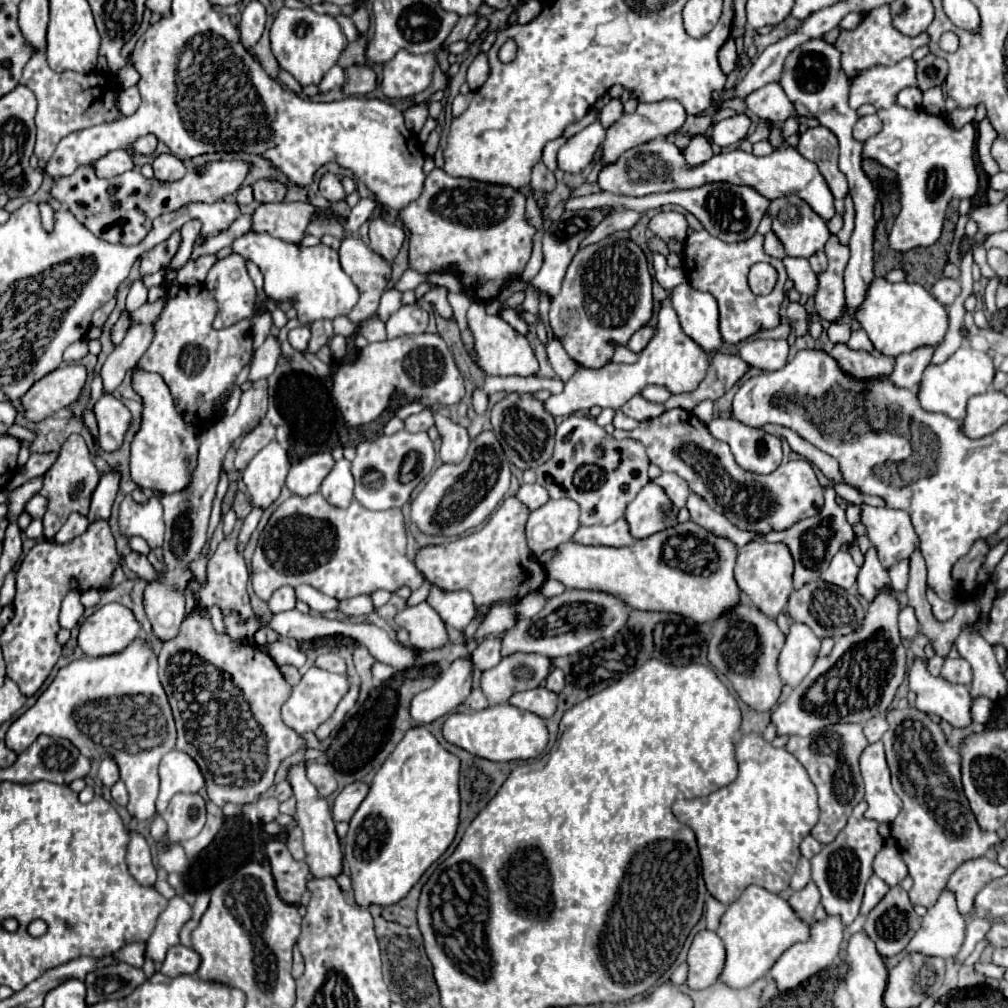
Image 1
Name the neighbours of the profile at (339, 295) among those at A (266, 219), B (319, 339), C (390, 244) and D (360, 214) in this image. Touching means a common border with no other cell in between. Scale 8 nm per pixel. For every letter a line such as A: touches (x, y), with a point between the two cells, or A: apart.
A: touches (275, 237)
B: touches (321, 318)
C: apart
D: apart

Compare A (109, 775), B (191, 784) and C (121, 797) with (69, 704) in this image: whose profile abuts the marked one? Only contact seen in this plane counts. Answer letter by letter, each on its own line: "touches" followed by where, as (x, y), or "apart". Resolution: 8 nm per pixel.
A: touches (114, 761)
B: touches (159, 778)
C: touches (127, 791)

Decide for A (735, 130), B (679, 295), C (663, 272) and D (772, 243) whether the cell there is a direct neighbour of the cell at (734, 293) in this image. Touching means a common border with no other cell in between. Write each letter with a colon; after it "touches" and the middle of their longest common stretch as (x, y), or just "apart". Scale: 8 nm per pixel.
A: apart
B: touches (717, 305)
C: touches (685, 274)
D: touches (767, 253)

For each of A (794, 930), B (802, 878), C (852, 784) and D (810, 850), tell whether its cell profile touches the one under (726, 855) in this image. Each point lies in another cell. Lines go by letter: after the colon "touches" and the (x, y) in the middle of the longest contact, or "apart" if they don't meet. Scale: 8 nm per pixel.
A: touches (755, 885)
B: touches (793, 873)
C: touches (810, 781)
D: touches (800, 844)

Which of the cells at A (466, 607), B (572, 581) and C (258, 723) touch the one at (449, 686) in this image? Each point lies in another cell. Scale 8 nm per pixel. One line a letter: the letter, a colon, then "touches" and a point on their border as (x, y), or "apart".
A: apart
B: apart
C: apart

